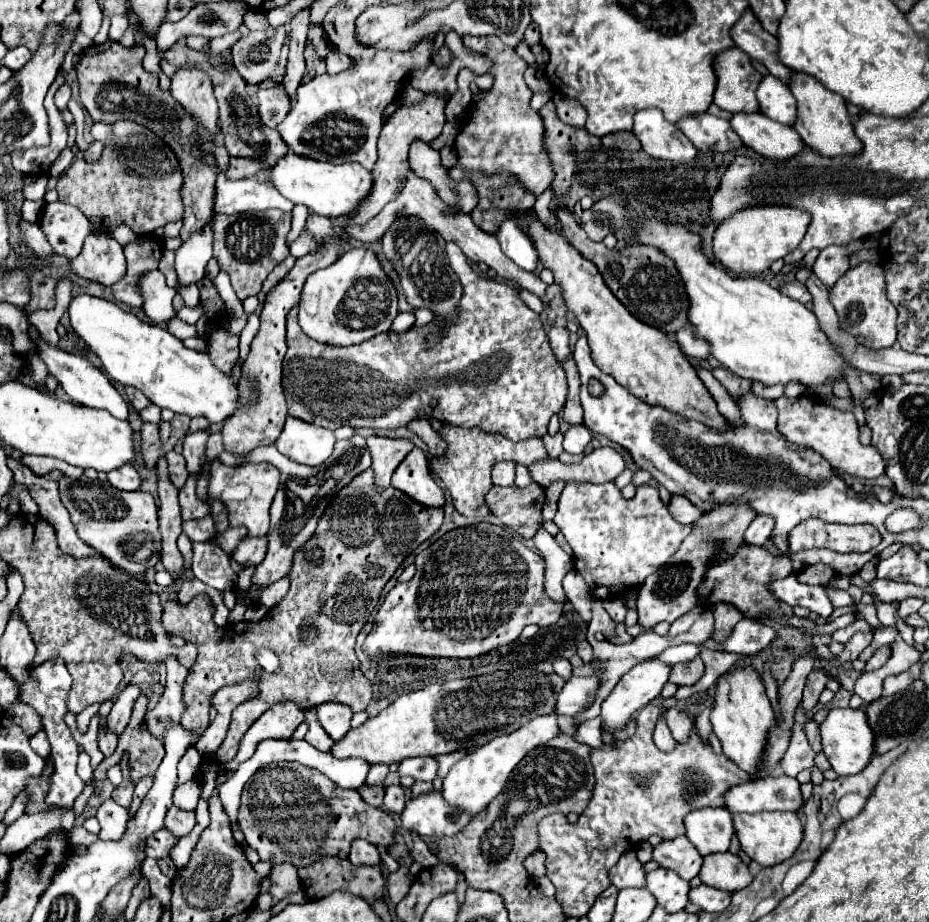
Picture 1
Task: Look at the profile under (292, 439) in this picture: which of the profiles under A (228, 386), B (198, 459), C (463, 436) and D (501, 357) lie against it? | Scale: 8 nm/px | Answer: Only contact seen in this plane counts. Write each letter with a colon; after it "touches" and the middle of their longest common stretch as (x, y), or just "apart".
A: apart
B: apart
C: apart
D: touches (310, 422)

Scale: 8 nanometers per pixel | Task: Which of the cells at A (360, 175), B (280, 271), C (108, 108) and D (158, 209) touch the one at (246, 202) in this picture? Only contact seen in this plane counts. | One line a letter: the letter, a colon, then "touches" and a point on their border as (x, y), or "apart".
A: touches (278, 190)
B: apart
C: touches (215, 190)
D: apart

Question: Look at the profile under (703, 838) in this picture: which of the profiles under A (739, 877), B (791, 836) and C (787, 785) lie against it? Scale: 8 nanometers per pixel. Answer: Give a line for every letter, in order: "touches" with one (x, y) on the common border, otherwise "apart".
A: touches (716, 852)
B: touches (733, 824)
C: touches (728, 810)

